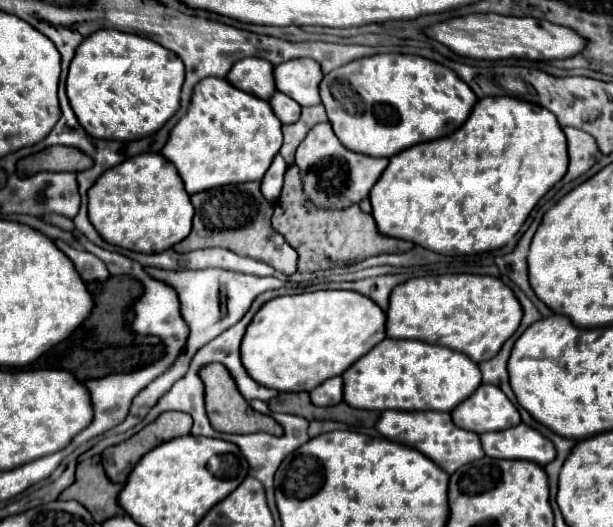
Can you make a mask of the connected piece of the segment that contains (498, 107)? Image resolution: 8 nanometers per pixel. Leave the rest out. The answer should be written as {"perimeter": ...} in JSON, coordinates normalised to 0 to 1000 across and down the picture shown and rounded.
{"perimeter":[[[827,180],[788,184],[775,195],[765,226],[742,252],[736,252],[732,260],[716,260],[710,268],[674,275],[670,283],[661,283],[661,287],[654,287],[654,290],[648,290],[635,302],[631,321],[625,324],[625,332],[618,336],[618,343],[608,351],[608,359],[602,366],[602,381],[605,381],[605,393],[608,393],[605,408],[608,408],[615,431],[625,446],[674,457],[680,465],[690,465],[690,469],[697,469],[703,476],[713,476],[713,480],[723,480],[723,484],[775,484],[775,480],[804,476],[804,472],[821,469],[824,461],[830,461],[840,450],[840,442],[850,435],[853,419],[860,416],[866,397],[876,389],[876,381],[925,328],[925,313],[928,313],[925,264],[922,264],[922,252],[912,241],[902,214],[896,214],[883,199],[850,192],[850,188],[840,188],[840,184],[827,184]]]}

